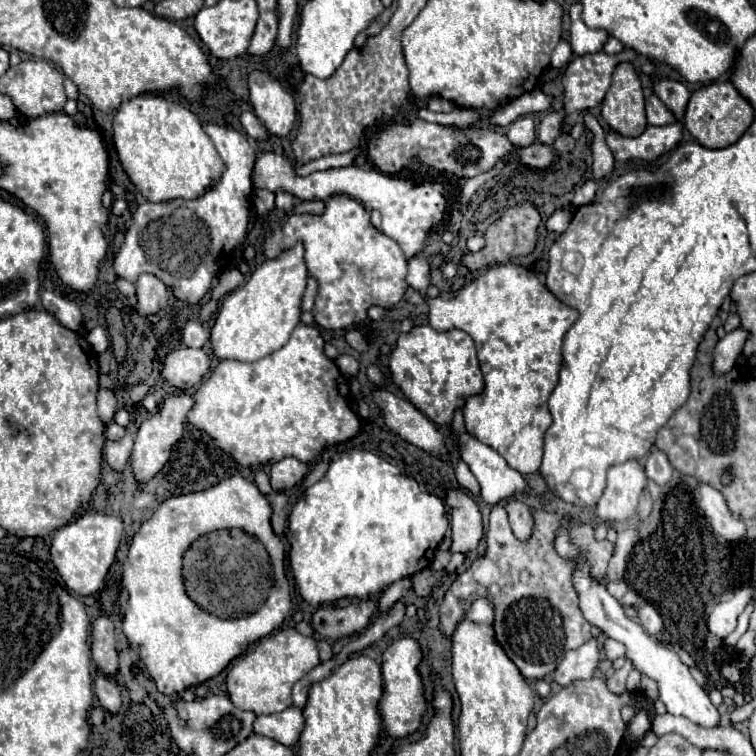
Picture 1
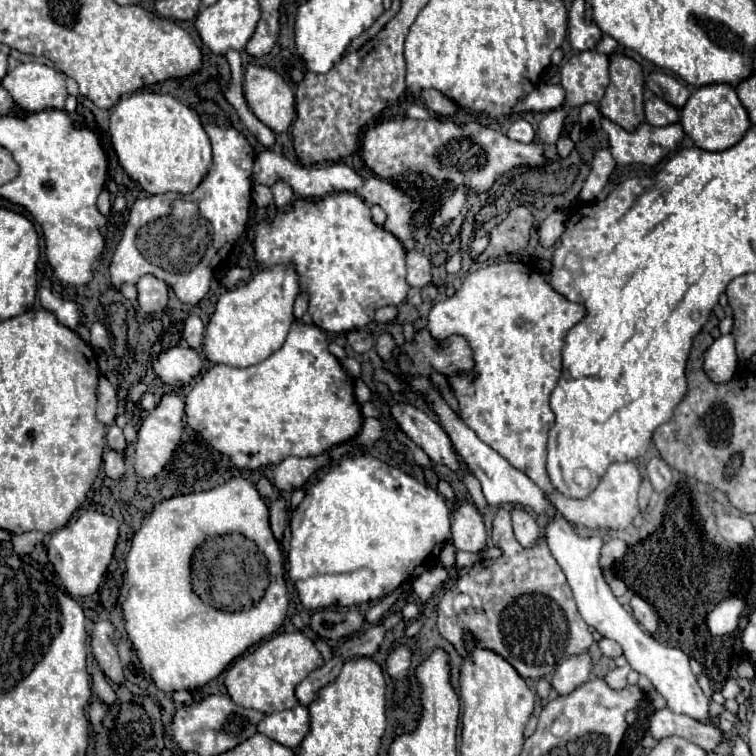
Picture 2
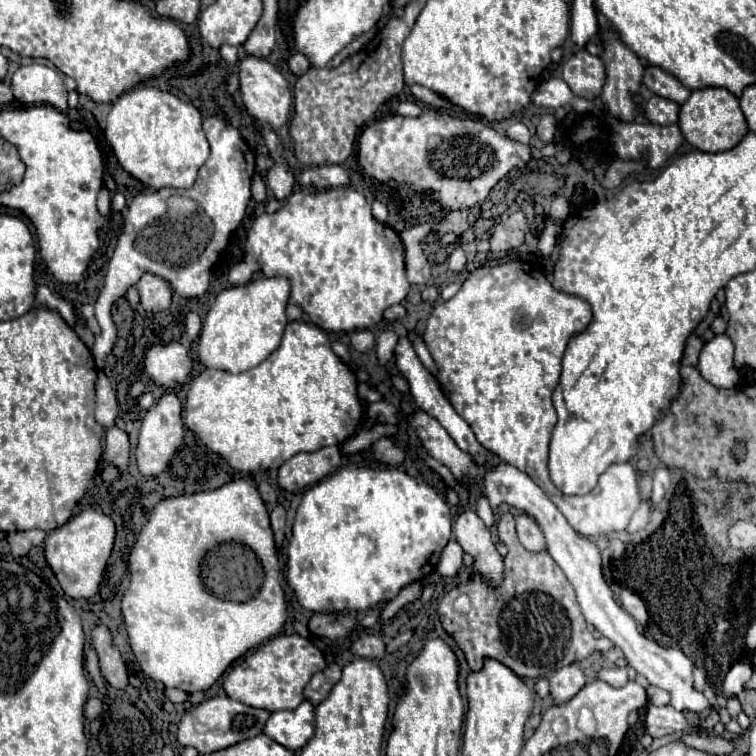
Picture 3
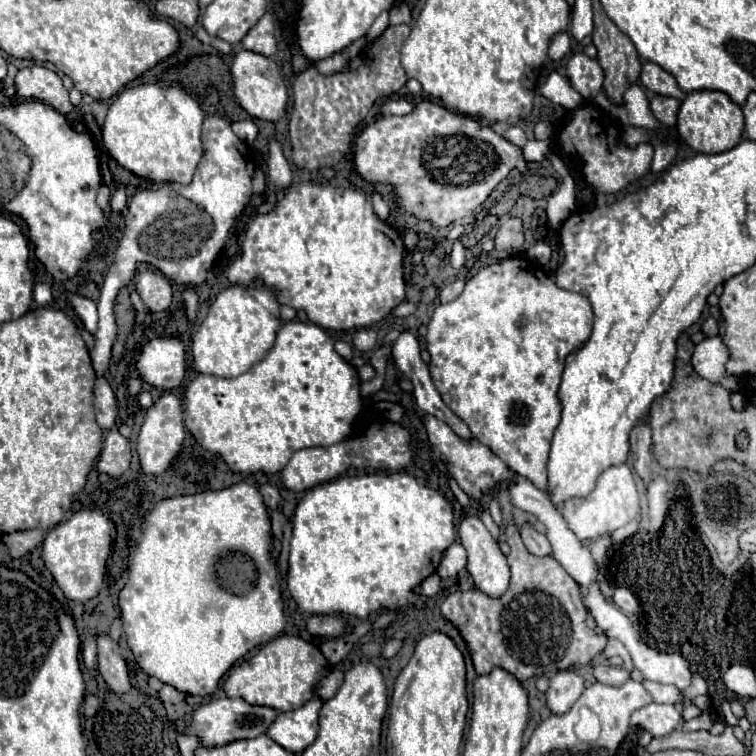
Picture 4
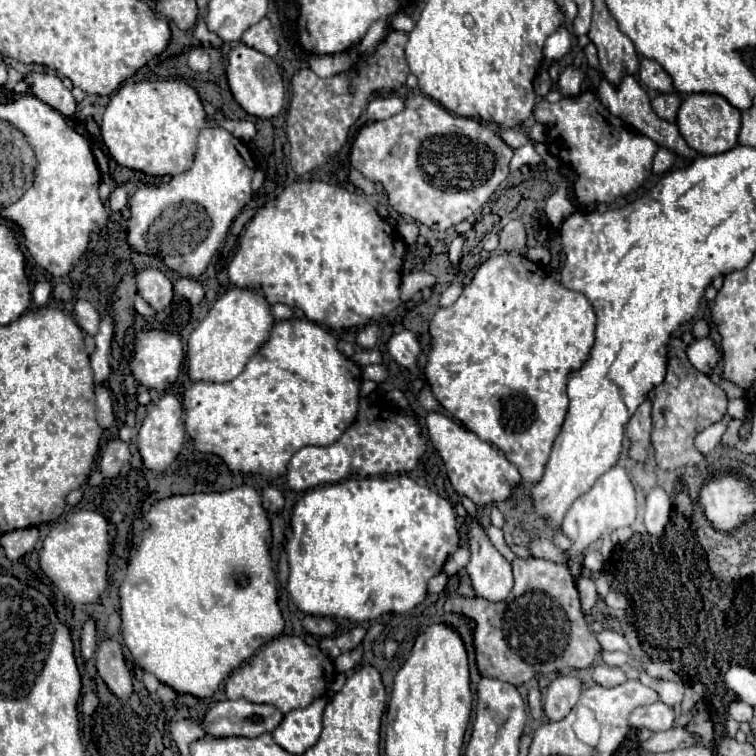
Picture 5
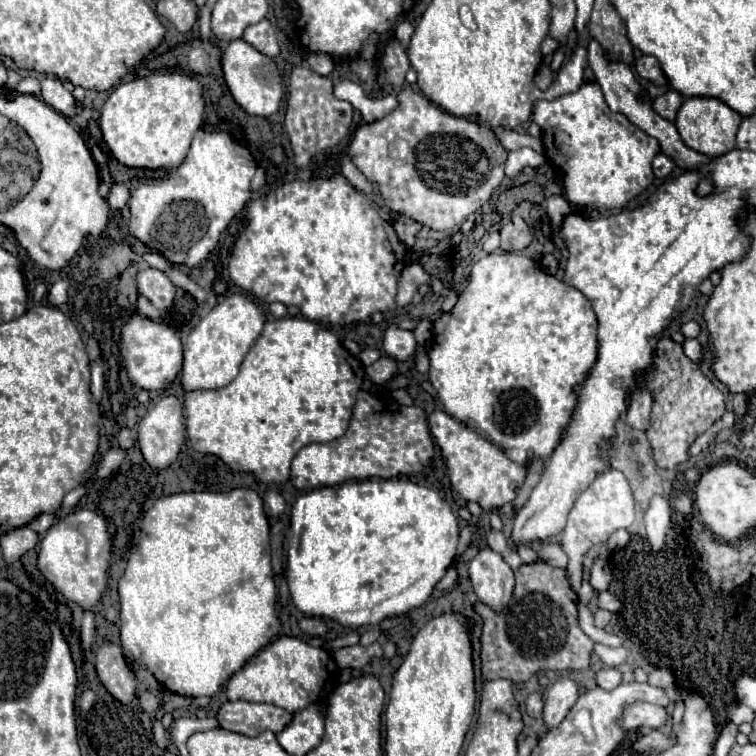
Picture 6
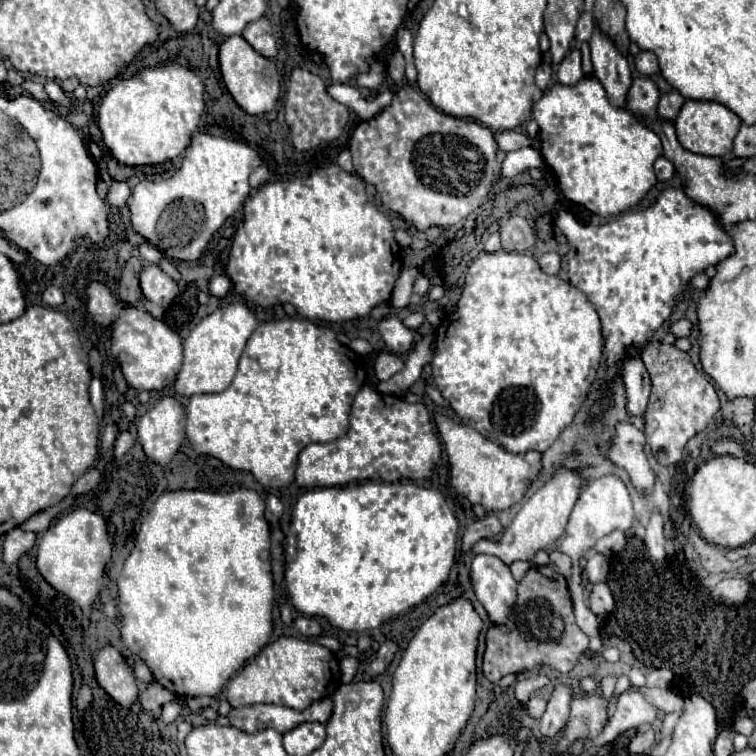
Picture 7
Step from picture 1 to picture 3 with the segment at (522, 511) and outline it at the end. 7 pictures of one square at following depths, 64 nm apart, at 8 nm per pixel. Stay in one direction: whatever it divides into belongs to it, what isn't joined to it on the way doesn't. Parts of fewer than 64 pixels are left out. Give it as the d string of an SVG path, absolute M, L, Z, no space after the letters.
M518 516L516 518L516 532L522 542L522 546L530 552L544 552L546 550L546 540L538 524L530 516Z

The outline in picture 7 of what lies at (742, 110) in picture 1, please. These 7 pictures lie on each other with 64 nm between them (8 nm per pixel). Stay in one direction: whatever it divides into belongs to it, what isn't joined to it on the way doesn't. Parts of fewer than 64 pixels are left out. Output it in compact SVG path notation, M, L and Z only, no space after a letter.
M686 100L684 108L674 120L678 140L686 150L704 156L716 156L716 158L732 156L732 142L740 130L740 124L742 124L740 118L726 106L718 102L700 102L700 100Z

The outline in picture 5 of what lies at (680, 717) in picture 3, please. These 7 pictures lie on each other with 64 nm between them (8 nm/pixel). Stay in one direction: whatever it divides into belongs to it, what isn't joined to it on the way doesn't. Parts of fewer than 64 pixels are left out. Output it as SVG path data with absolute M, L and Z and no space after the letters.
M654 702L650 706L638 706L630 714L628 724L632 728L648 728L652 732L668 730L674 726L674 710L666 706L664 702Z

